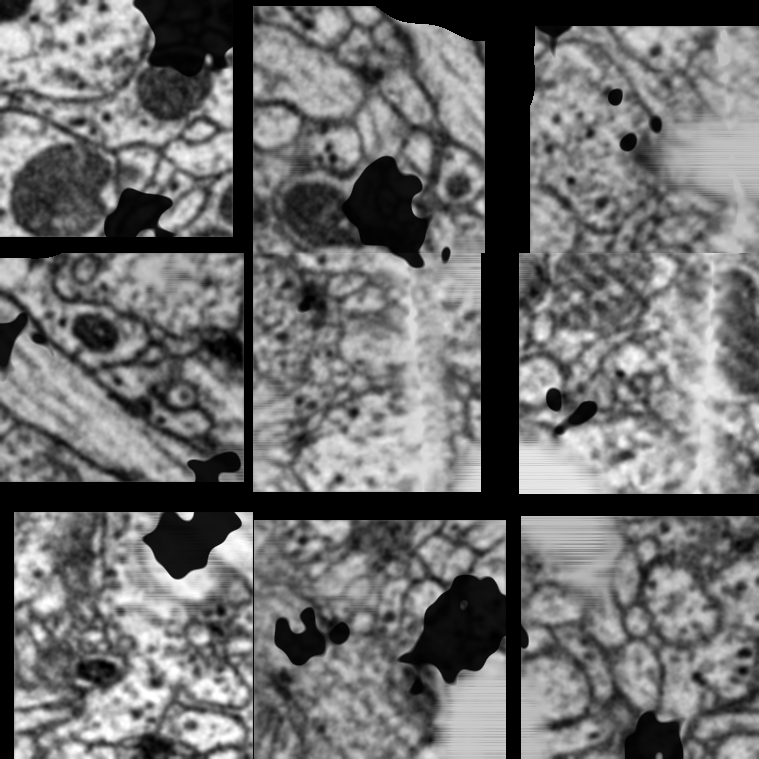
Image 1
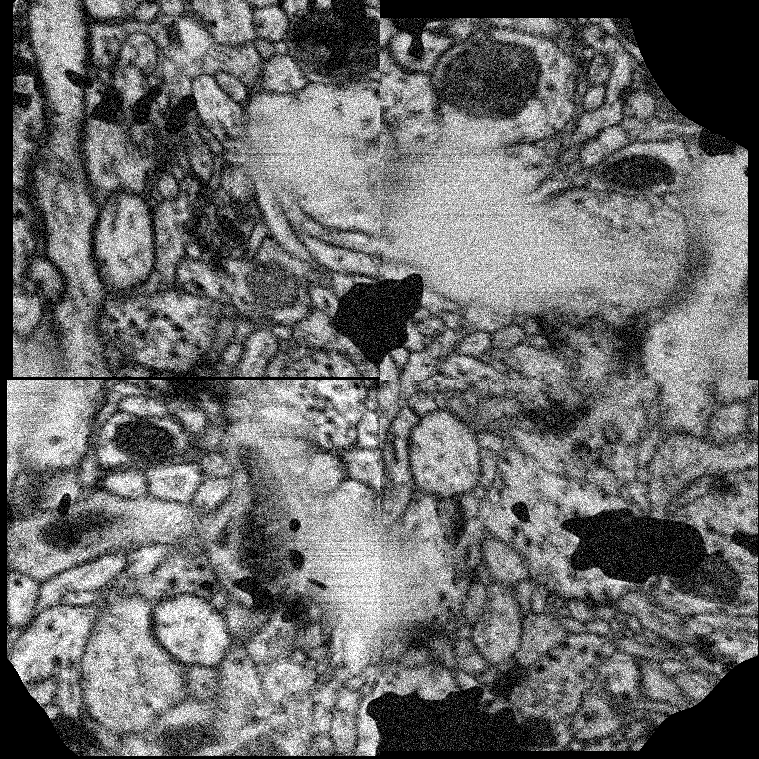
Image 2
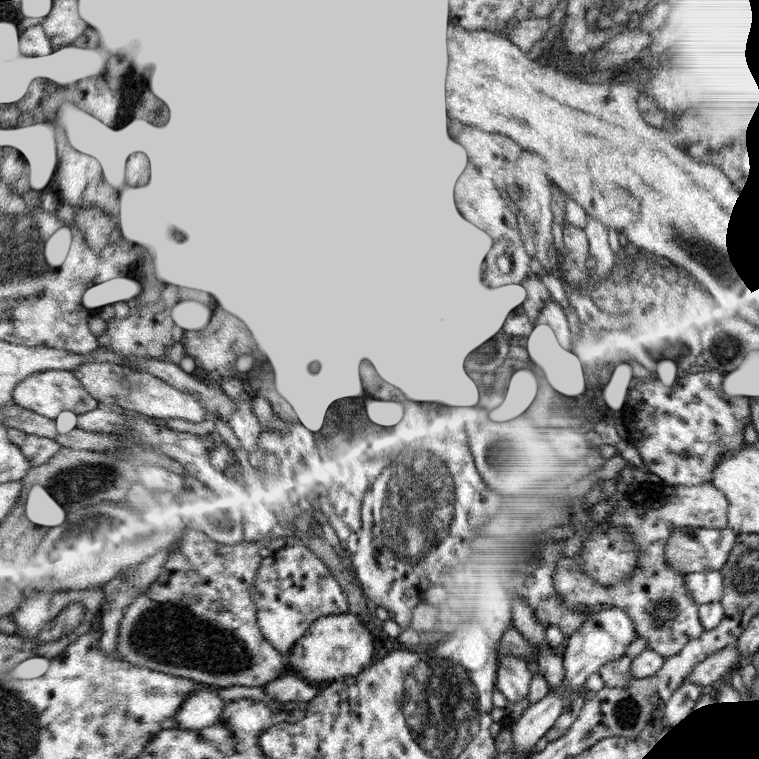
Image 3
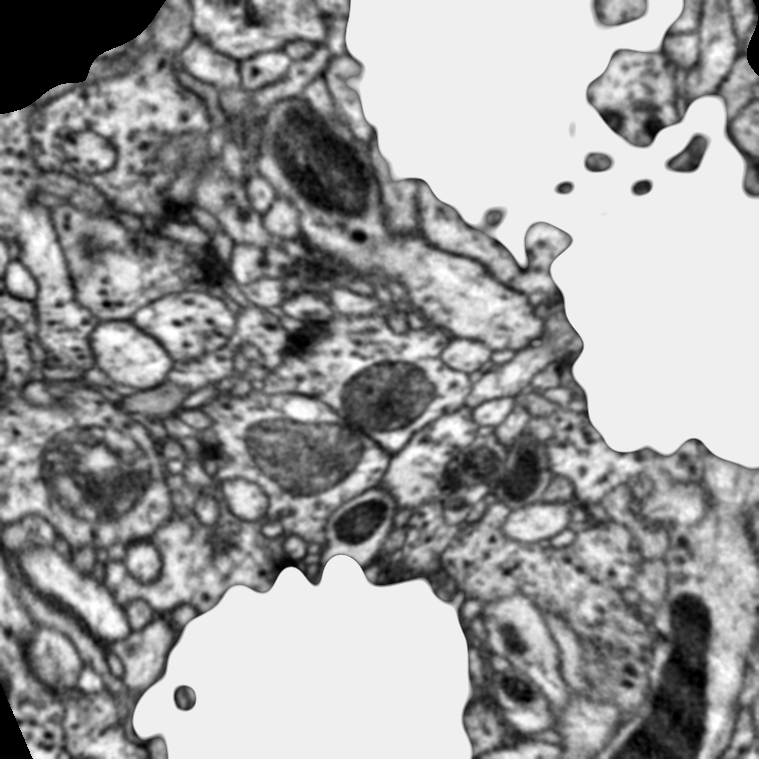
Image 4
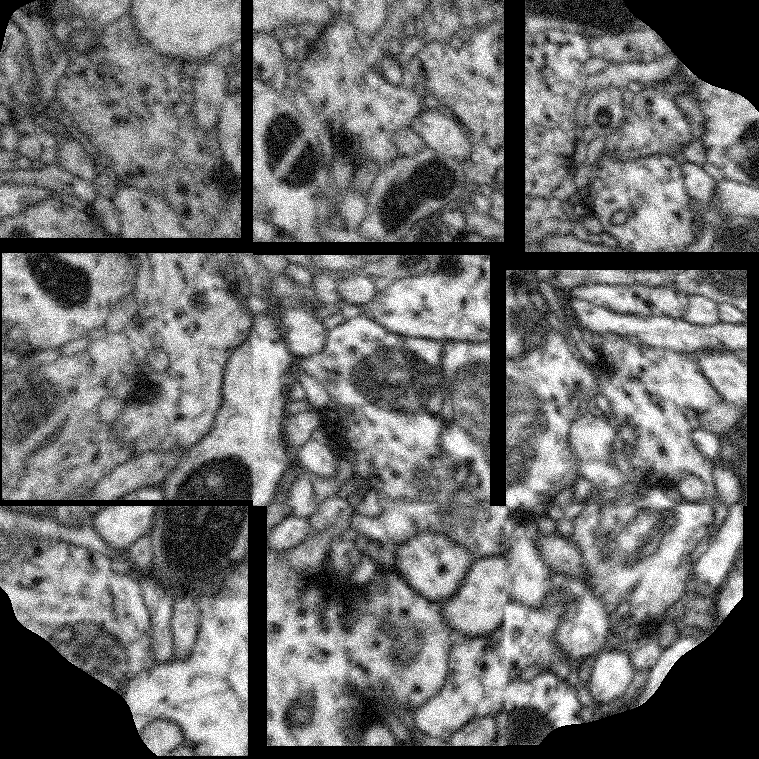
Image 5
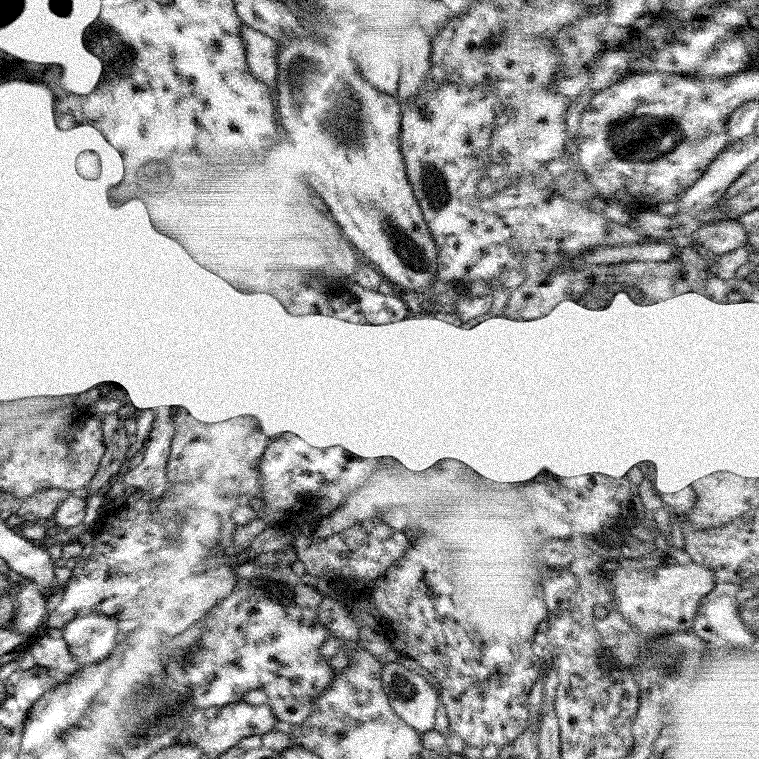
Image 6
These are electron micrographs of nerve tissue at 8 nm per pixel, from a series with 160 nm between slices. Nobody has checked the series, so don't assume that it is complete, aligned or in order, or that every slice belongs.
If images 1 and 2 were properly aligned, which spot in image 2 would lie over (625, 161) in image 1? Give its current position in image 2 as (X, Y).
(739, 492)

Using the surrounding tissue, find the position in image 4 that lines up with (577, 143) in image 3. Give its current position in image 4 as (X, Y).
(715, 559)

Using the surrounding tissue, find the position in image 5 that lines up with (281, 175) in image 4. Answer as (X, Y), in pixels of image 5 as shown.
(234, 530)

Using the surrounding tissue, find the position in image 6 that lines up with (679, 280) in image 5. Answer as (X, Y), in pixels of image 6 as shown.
(178, 655)

